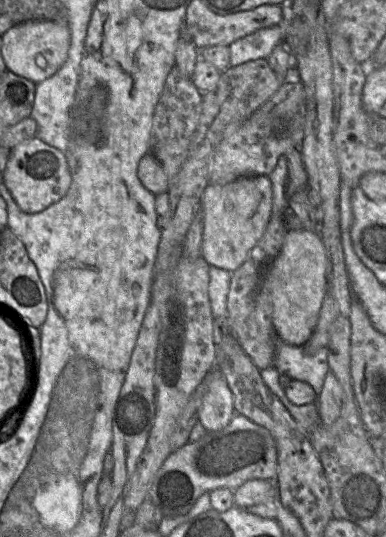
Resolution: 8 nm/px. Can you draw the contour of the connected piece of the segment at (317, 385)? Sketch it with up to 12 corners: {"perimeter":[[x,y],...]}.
{"perimeter":[[278,341],[274,367],[320,394],[330,371],[328,348],[306,355]]}

